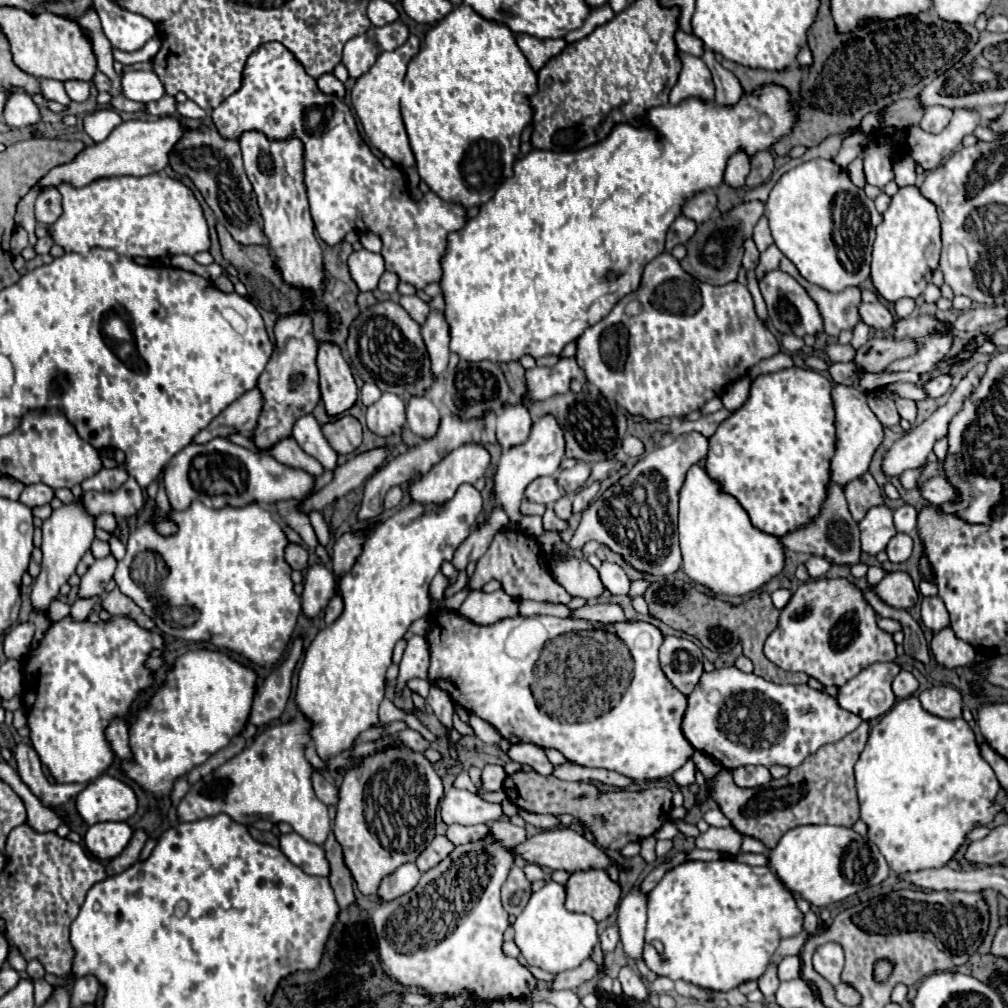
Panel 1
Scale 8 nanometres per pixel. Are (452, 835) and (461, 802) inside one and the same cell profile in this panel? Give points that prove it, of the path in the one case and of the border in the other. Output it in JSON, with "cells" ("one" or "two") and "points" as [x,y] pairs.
{"cells":"two","points":[[448,825],[455,823],[463,825],[489,825]]}

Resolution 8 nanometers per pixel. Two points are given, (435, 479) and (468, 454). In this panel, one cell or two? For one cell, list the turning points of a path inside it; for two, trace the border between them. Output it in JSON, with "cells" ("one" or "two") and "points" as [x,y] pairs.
{"cells":"one","points":[[457,476]]}

